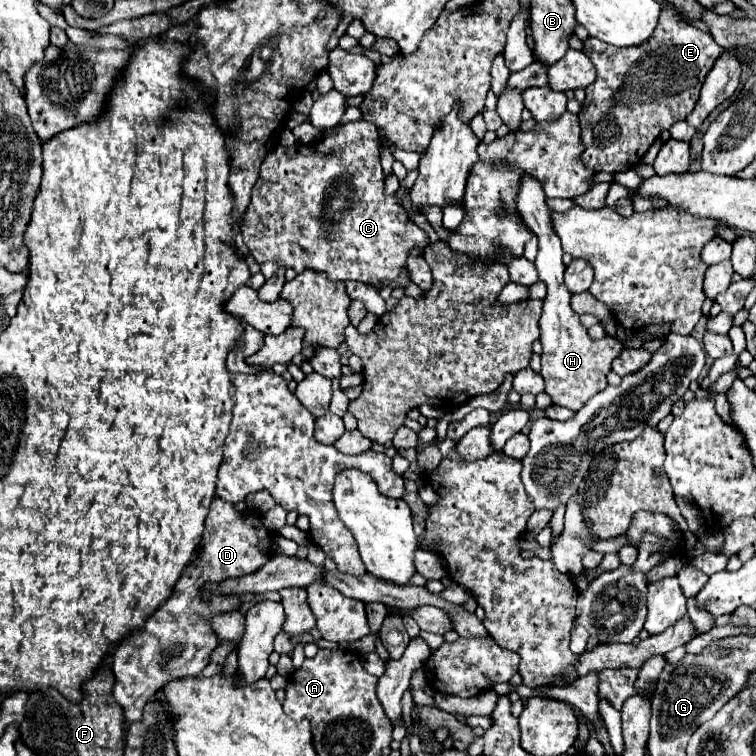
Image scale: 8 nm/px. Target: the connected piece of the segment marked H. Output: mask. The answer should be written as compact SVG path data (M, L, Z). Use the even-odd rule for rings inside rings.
M525 176L521 180L517 208L523 216L523 222L531 228L531 232L539 240L539 254L534 265L539 272L541 282L547 286L547 298L543 300L543 316L539 320L541 344L543 344L541 376L547 386L545 392L551 394L557 406L565 406L577 412L581 406L587 404L591 396L607 388L607 374L611 372L611 362L621 354L623 344L611 336L605 336L601 340L591 340L591 336L587 334L587 328L579 322L579 314L571 310L571 304L569 304L571 292L563 284L565 264L561 262L561 256L563 256L561 242L553 230L551 212L545 202L543 188L537 180L531 180L531 176Z

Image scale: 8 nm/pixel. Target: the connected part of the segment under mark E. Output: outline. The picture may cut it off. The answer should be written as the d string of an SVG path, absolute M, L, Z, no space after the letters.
M663 6L659 24L655 28L655 36L651 36L647 44L641 44L639 48L615 48L597 38L587 38L583 52L595 64L597 80L585 88L587 98L583 100L579 112L581 140L585 144L581 160L587 168L595 172L615 174L633 168L665 128L669 130L675 122L685 120L691 114L701 84L713 68L715 60L721 56L723 48L715 44L711 34L701 32L699 28L687 22L681 22L681 18L675 12L671 12L671 6Z

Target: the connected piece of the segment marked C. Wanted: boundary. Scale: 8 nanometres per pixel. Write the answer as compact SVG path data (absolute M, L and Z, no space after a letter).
M349 122L337 130L335 136L323 138L313 146L293 144L289 148L275 144L265 156L259 180L251 192L251 204L243 216L241 232L251 256L261 266L261 274L269 278L279 266L293 268L297 274L303 270L323 272L331 282L371 282L391 278L401 286L409 282L405 272L407 252L411 248L429 246L427 234L415 226L405 208L395 196L385 196L385 180L379 164L379 136L371 124Z

